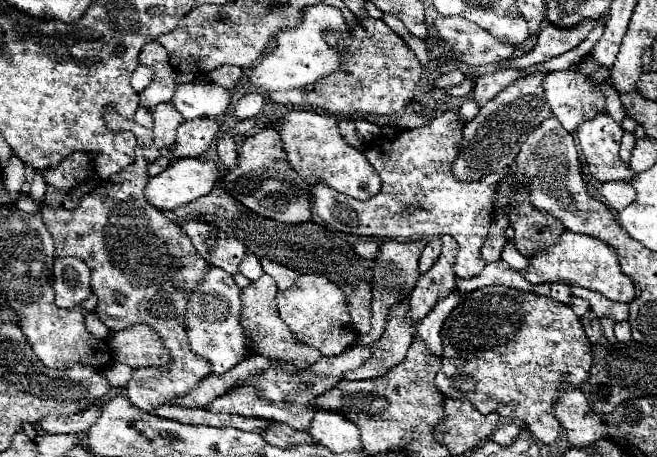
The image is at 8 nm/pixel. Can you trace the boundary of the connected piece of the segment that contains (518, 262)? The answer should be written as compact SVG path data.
M510 241L506 243L506 247L504 247L504 251L502 251L502 259L504 259L512 269L516 269L516 271L520 271L522 267L526 267L526 257L520 255L518 251L514 251L514 247L512 247Z

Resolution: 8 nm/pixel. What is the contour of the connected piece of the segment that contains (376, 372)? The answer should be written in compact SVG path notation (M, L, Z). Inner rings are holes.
M408 301L398 303L394 311L390 311L390 319L386 321L386 331L380 341L376 341L374 355L356 371L350 371L344 375L348 381L360 381L360 379L374 379L402 363L406 357L406 351L412 343L412 337L416 333L414 323L404 323Z

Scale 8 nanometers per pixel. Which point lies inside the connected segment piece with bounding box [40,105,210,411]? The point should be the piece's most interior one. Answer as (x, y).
(143, 266)

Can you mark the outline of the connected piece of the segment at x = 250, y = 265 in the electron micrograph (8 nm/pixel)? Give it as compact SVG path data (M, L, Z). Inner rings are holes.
M246 255L246 259L244 259L242 265L240 265L240 273L242 273L244 277L248 277L250 281L256 281L264 271L262 271L260 261L258 261L254 255Z

